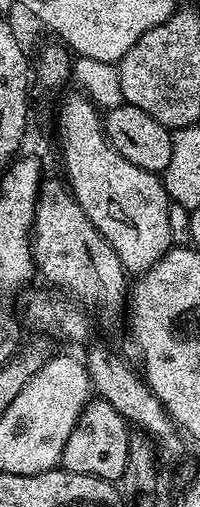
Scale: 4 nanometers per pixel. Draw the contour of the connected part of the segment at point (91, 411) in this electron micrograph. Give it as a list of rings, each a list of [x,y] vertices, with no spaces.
[[[91,399],[64,446],[61,467],[67,472],[88,474],[111,482],[121,481],[124,466],[128,466],[128,442],[131,438],[132,432],[125,418],[107,400]]]

